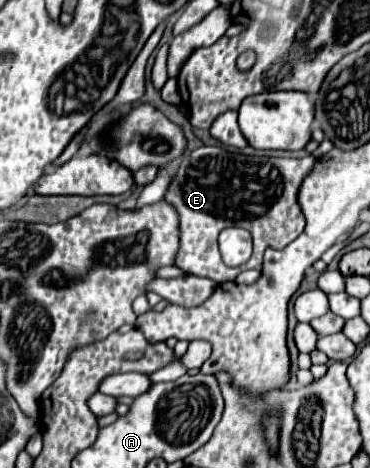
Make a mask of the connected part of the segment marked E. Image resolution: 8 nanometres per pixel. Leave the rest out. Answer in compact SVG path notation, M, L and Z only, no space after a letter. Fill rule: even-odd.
M200 146L184 154L164 194L164 200L168 200L180 216L180 248L174 266L184 274L210 278L218 284L234 280L244 270L260 268L266 248L282 250L302 234L306 222L288 220L288 216L302 214L296 194L314 162L316 158L310 154L304 158L240 156L226 152L222 146ZM230 226L240 226L252 232L254 238L254 252L242 268L230 268L220 260L218 234Z

